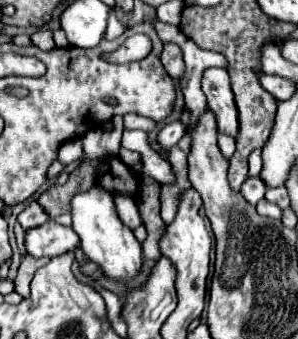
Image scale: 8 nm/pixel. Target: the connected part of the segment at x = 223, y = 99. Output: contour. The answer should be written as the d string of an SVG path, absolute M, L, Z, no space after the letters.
M207 68L203 72L201 90L207 96L207 106L215 114L221 134L237 138L239 114L235 106L235 96L231 90L231 80L227 68Z

